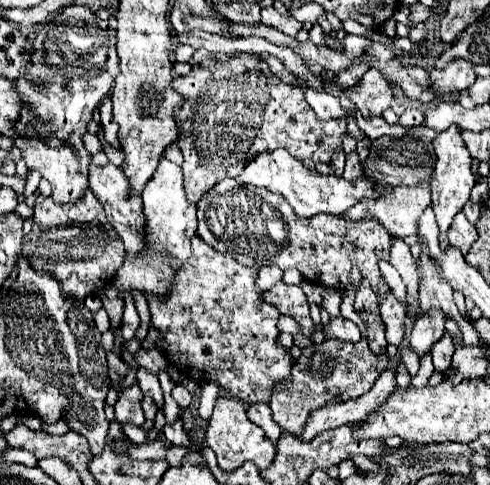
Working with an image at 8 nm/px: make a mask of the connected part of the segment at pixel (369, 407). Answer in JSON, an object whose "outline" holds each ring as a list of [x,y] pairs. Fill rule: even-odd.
{"outline":[[[386,369],[378,381],[374,383],[374,387],[364,393],[358,399],[346,401],[346,403],[338,403],[338,405],[326,405],[318,411],[314,411],[310,415],[310,421],[306,423],[306,429],[302,433],[302,441],[312,441],[318,433],[326,431],[326,429],[334,429],[340,425],[350,425],[350,423],[358,423],[364,421],[370,413],[374,413],[376,409],[380,409],[386,399],[390,397],[390,393],[394,393],[396,389],[396,369]]]}

